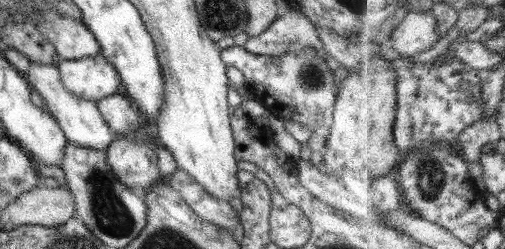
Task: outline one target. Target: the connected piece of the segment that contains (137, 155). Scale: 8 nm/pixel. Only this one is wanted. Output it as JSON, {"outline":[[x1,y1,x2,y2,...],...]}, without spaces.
{"outline":[[114,137,114,141,107,147,107,161,117,181,129,187,132,191,145,191,149,187,162,181,159,169,158,156,152,143,148,139,126,139,126,137]]}

